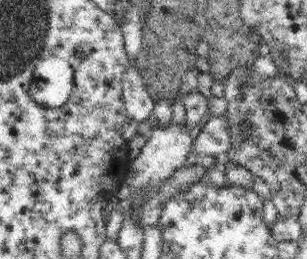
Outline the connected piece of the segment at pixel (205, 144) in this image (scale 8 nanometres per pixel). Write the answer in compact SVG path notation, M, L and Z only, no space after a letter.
M213 115L212 118L210 118L206 125L202 128L200 135L193 141L194 143L192 145L192 150L195 150L197 154L213 157L221 157L221 155L226 155L227 151L229 151L230 134L228 123L224 121L223 115Z

